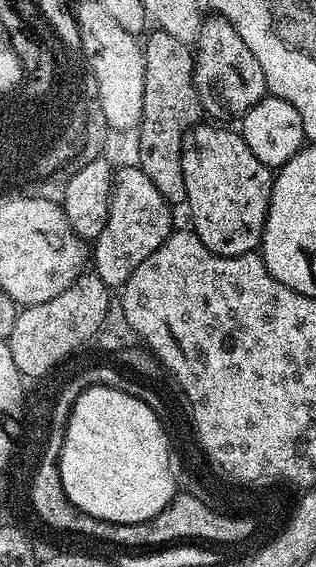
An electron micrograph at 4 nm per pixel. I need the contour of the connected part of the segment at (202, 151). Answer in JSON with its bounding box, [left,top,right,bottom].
[182,122,274,256]

